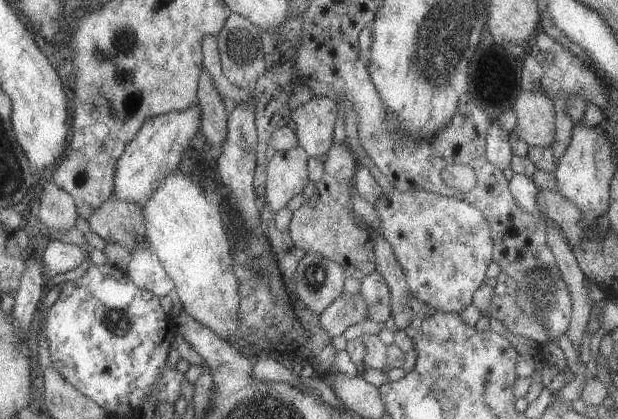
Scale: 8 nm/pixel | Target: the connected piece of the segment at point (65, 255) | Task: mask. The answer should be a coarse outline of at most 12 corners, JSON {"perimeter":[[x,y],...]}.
{"perimeter":[[50,239],[40,256],[47,278],[75,269],[87,250]]}

